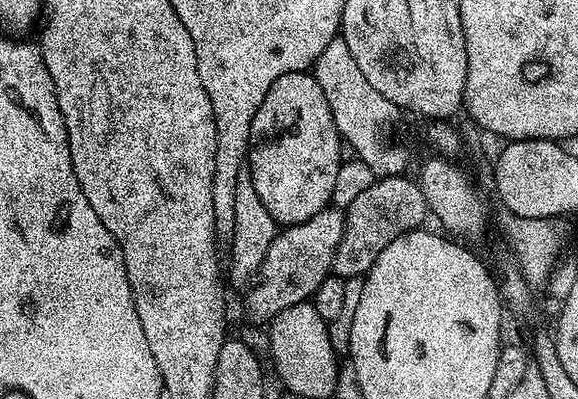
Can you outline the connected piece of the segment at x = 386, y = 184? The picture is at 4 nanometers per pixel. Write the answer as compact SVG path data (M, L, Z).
M379 177L372 181L374 183L371 186L364 187L351 200L350 207L345 207L346 227L344 228L344 236L340 236L340 244L336 248L336 256L334 257L333 273L337 277L345 280L350 277L366 275L372 268L376 256L380 256L380 252L384 252L384 248L388 248L388 244L392 244L392 240L396 240L396 236L407 234L409 230L417 230L425 223L422 221L428 218L428 211L424 200L424 192L415 179L413 182L408 177Z

